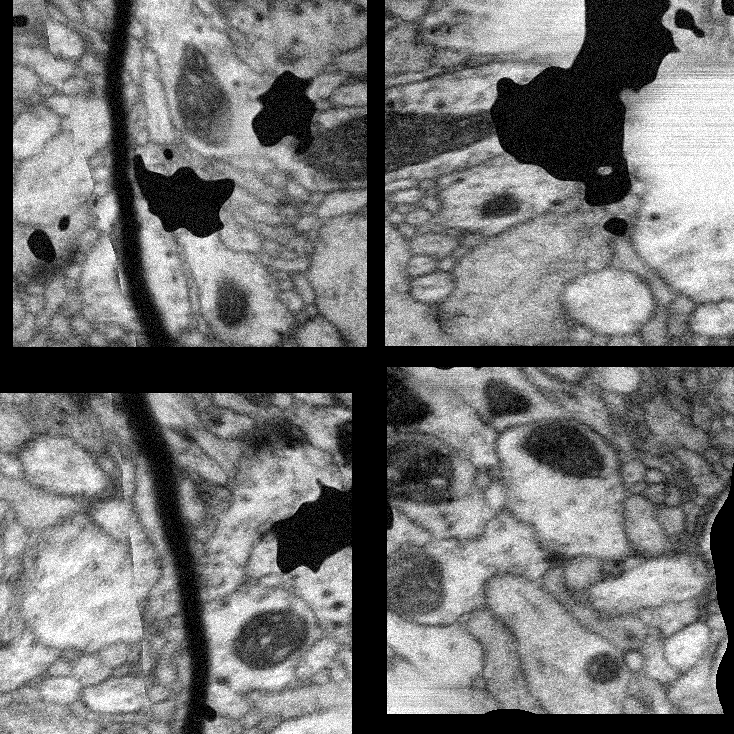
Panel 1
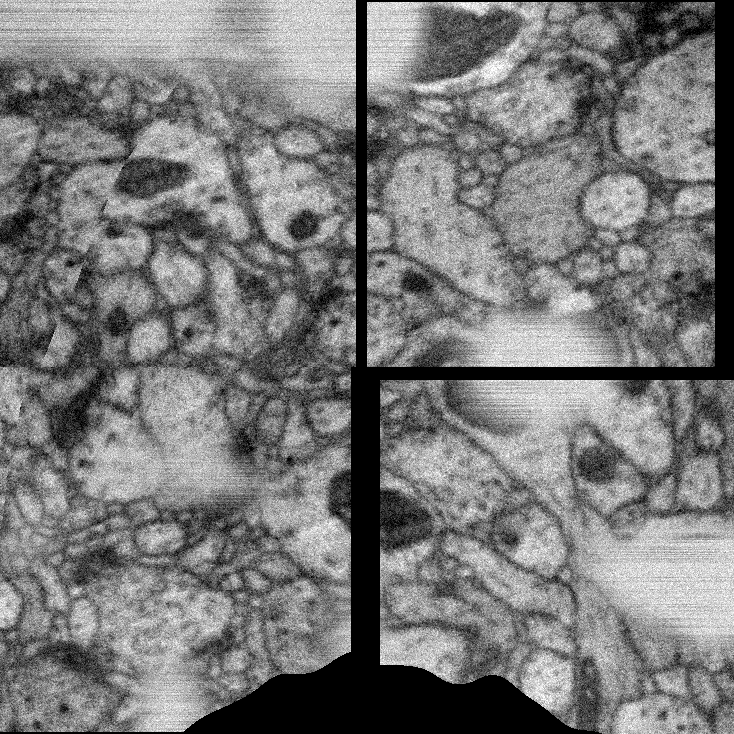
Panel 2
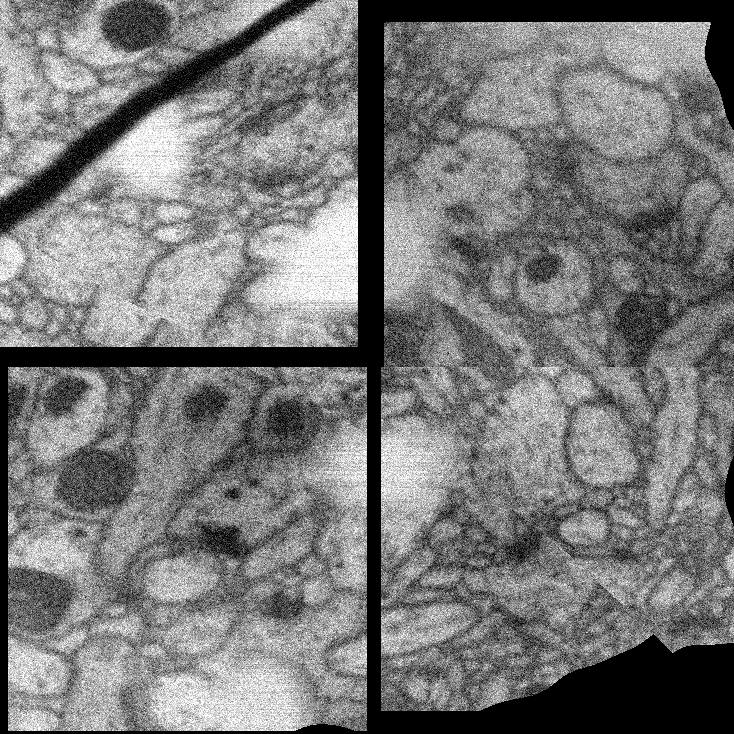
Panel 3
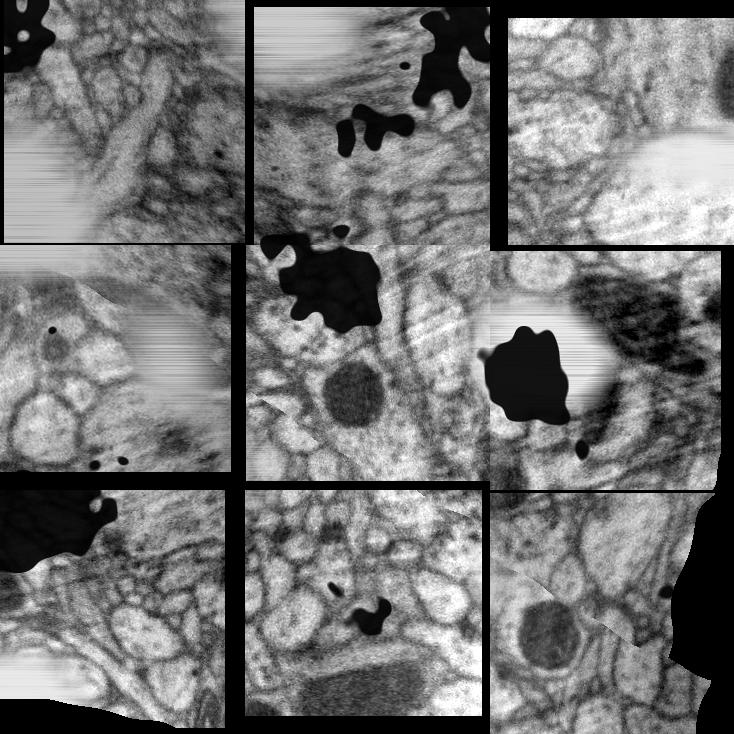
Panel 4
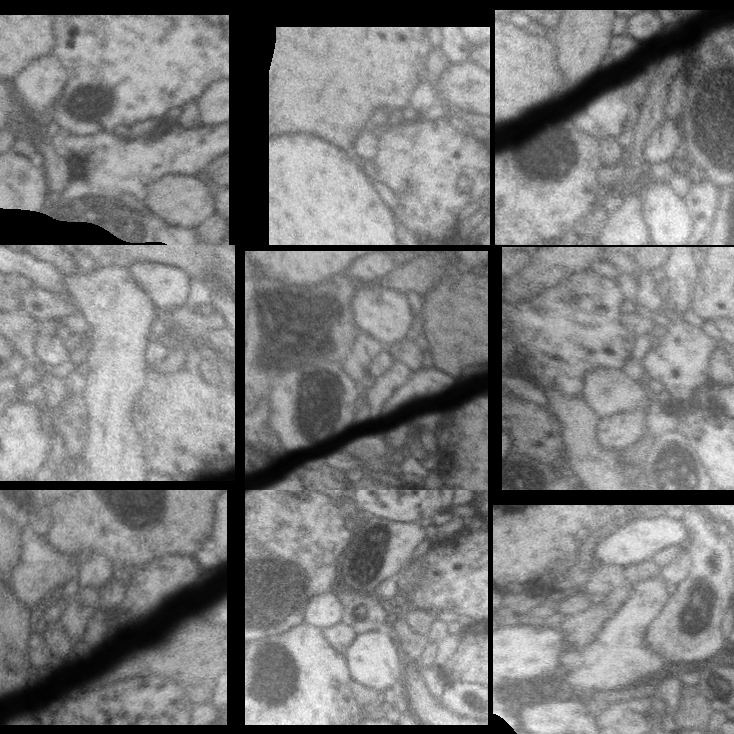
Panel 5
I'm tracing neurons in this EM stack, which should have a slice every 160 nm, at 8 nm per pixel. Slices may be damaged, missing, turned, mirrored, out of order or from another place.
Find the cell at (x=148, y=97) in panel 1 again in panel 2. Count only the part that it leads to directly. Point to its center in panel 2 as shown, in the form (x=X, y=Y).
(x=196, y=72)

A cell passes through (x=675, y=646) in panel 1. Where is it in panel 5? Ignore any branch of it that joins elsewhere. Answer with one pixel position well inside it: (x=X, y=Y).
(x=8, y=191)

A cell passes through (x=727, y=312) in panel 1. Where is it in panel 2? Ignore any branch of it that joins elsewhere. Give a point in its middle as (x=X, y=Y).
(x=691, y=201)

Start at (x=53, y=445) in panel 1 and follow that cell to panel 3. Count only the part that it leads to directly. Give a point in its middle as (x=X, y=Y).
(x=672, y=353)

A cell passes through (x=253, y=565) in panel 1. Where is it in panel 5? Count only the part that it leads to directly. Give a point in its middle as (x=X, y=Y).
(x=668, y=219)

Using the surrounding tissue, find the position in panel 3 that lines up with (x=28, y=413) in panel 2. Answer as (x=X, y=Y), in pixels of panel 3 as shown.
(x=658, y=384)

